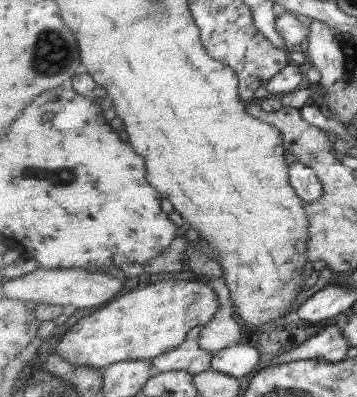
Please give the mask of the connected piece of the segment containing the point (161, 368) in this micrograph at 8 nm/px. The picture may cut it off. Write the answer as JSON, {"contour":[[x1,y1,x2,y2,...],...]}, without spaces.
{"contour":[[201,328,192,329,183,345,153,358,152,368,158,372,186,370,194,376,211,370,214,354,200,346,200,337]]}

